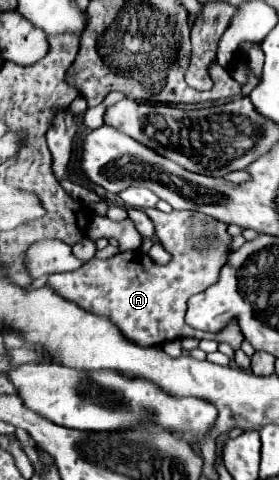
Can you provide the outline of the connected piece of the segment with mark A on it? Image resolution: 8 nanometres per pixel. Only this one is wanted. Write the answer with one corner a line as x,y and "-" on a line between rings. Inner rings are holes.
145,209
145,213
153,221
157,237
173,255
171,263
159,267
141,249
117,253
109,259
93,257
77,271
49,275
47,287
51,287
63,299
77,303
85,311
95,311
97,315
107,317
119,331
123,331
123,335
127,335
129,341
139,347
153,347
181,337
195,337
229,343
235,351
241,349
243,335
239,335
239,327
235,327
235,323
221,333
203,333
185,323
187,299
215,283
219,277
219,267
229,255
227,245
231,235
227,233
227,241
221,241
207,221
195,217
195,211
163,213
159,209

